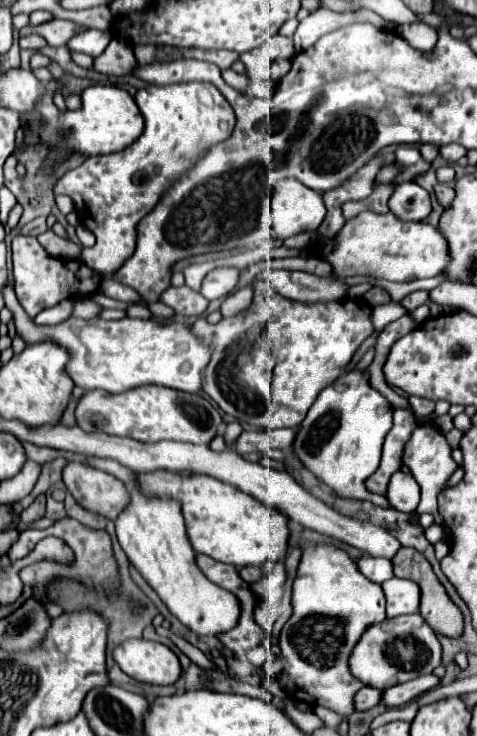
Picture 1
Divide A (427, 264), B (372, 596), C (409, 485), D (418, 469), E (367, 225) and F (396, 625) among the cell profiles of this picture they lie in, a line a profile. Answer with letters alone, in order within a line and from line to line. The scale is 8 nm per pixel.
A E
B
C
D
F

